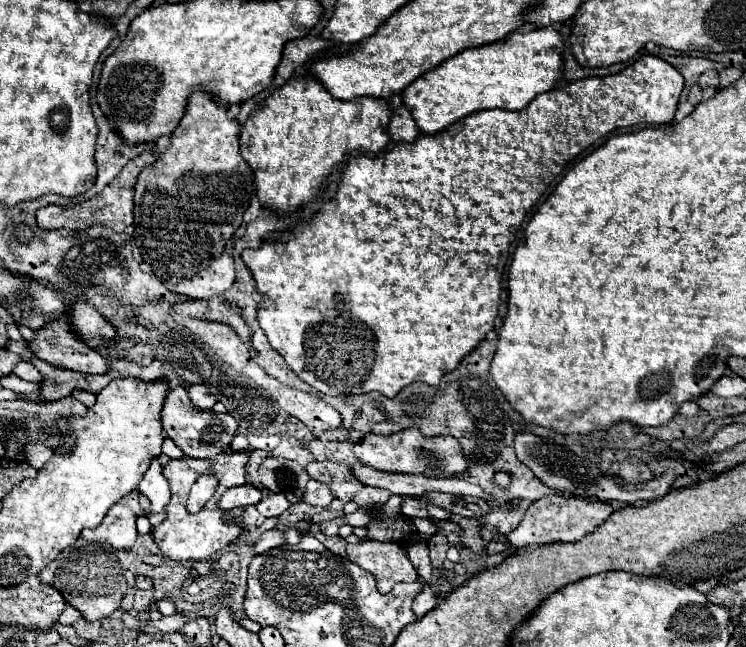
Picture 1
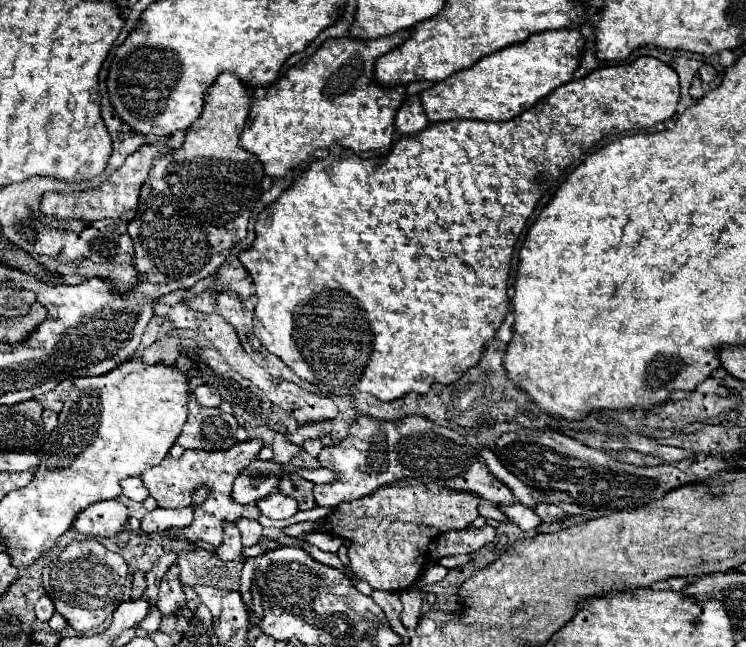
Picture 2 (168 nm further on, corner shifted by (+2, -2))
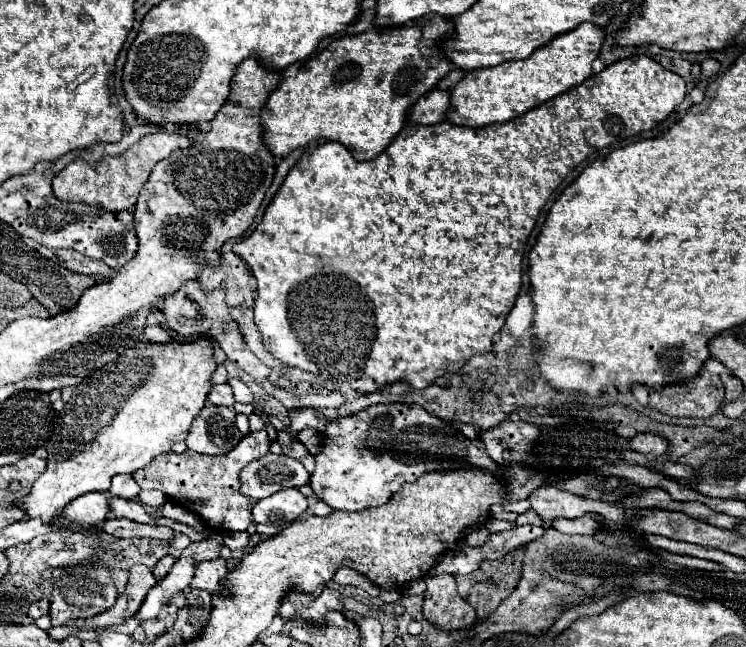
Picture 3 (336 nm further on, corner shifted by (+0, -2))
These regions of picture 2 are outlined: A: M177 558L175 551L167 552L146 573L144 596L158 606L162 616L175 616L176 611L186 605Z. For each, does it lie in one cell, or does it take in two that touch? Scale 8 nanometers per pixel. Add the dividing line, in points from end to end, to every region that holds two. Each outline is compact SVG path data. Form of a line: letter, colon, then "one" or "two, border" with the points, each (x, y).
A: two, border (176, 563), (160, 578), (155, 604)

